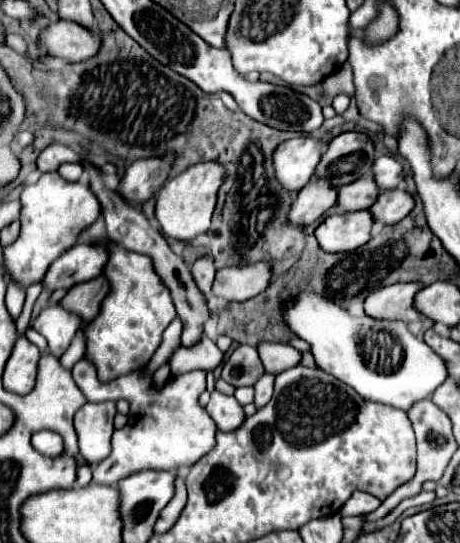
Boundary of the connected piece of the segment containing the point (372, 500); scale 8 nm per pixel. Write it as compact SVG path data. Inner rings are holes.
M354 493L352 499L348 499L348 503L340 509L342 517L358 517L358 515L368 515L372 511L376 511L380 507L380 499L376 499L374 495L368 493Z

